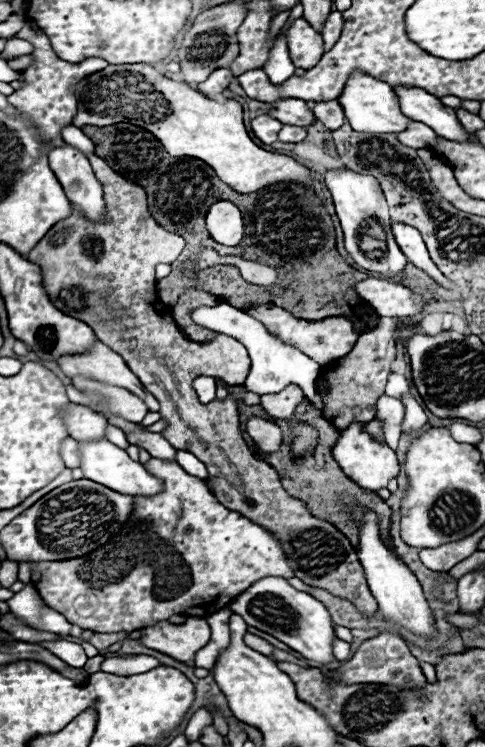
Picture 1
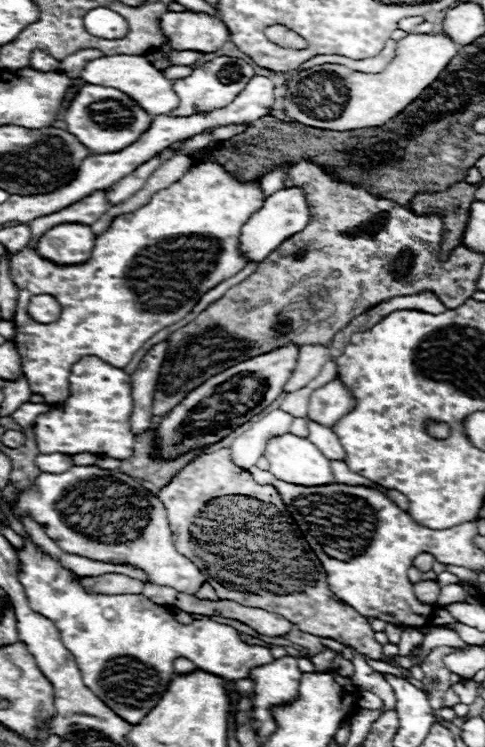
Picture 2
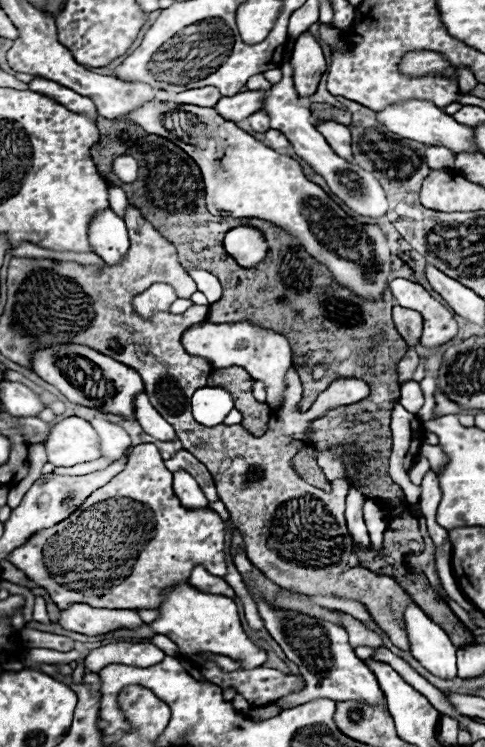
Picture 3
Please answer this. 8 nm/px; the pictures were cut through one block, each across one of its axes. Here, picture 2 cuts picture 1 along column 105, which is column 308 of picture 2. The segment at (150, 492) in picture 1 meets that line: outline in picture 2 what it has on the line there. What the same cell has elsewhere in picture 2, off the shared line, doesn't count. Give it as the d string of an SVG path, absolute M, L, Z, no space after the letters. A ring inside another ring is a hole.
M286 432L284 436L270 436L266 440L266 448L262 456L270 462L270 472L284 482L302 484L302 486L320 486L320 484L336 482L328 458L308 438L300 438L290 432Z

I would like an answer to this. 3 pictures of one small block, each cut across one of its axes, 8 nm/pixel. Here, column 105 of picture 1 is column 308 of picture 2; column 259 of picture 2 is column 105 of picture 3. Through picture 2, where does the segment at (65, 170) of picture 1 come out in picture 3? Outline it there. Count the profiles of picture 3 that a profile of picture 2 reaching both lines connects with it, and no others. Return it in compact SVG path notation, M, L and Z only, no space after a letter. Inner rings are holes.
M110 208L96 214L96 218L90 224L88 238L90 238L92 250L106 264L120 264L130 246L124 220L118 218Z

